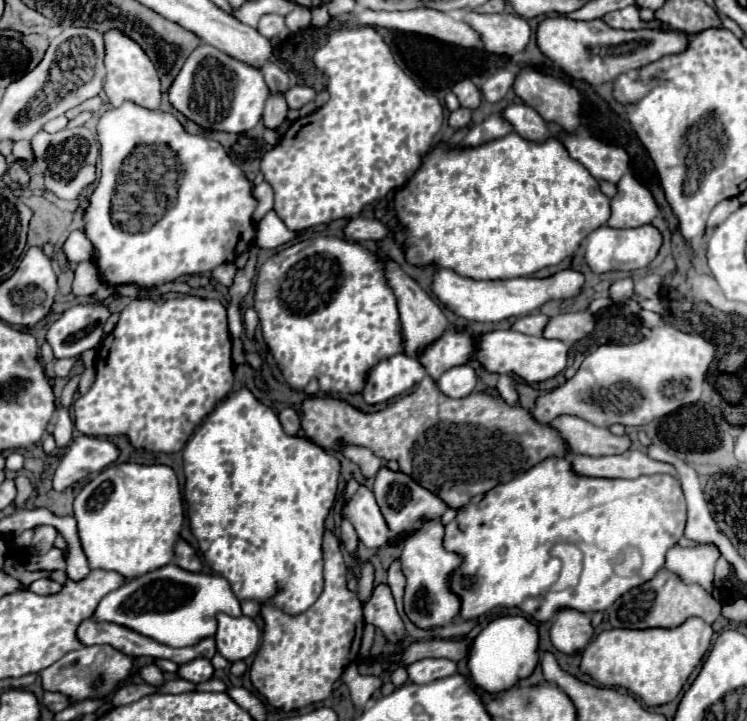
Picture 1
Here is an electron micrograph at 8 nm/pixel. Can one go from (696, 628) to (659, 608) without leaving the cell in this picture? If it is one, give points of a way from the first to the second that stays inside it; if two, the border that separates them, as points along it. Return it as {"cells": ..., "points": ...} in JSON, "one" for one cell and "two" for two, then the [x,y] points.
{"cells":"two","points":[[608,627],[625,629],[671,628],[678,627],[691,617],[700,617],[707,623],[714,625]]}

